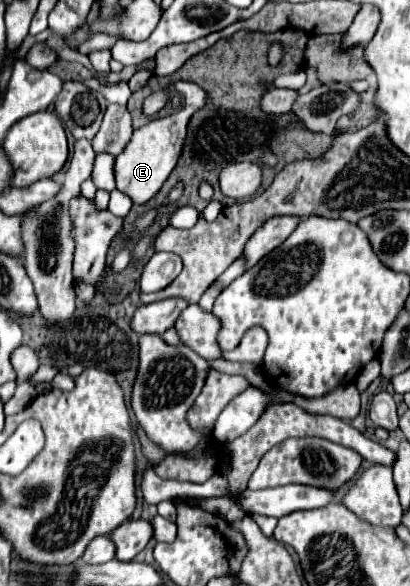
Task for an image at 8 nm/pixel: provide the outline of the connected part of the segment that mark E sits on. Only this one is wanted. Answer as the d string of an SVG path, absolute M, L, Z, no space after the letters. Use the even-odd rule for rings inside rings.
M178 81L168 91L158 91L154 95L150 95L144 101L144 107L142 107L144 113L152 115L152 113L160 111L168 103L168 93L180 93L182 95L182 107L176 113L172 113L172 115L168 115L164 119L154 119L154 121L142 125L140 129L136 129L134 135L132 135L132 139L130 139L130 143L120 153L120 157L116 157L116 163L114 163L116 187L122 193L126 193L138 205L146 203L148 199L152 199L160 191L160 187L164 185L164 181L168 179L168 175L172 173L172 169L176 167L176 163L178 163L178 159L182 155L188 121L190 121L190 117L196 111L200 111L206 105L206 99L208 99L208 95L196 83Z

